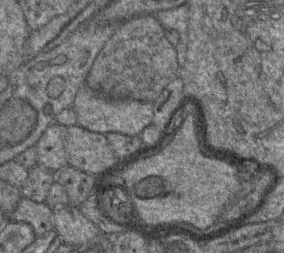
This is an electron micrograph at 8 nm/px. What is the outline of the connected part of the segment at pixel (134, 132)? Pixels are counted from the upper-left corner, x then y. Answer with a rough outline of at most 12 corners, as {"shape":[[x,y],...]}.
{"shape":[[83,84],[77,125],[139,136],[153,124],[153,103],[112,100]]}

